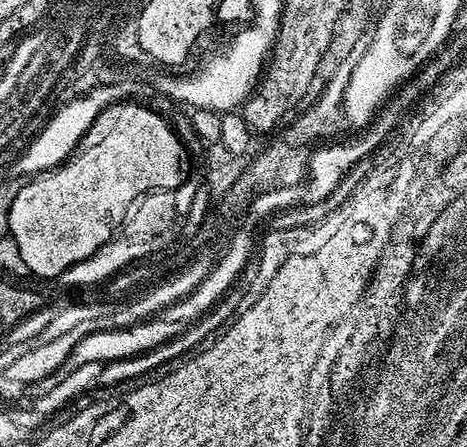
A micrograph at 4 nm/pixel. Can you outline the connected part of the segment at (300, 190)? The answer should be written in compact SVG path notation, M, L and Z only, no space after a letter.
M397 102L394 104L394 108L390 108L390 112L385 114L378 112L376 119L369 125L368 130L363 131L357 137L359 140L352 140L356 138L346 138L341 141L343 144L338 144L340 142L330 142L325 146L318 146L320 148L315 147L313 149L315 152L310 156L310 180L304 181L303 184L294 184L291 188L275 186L268 189L264 194L260 194L256 199L249 201L248 207L250 207L251 214L269 218L275 212L281 212L284 208L320 202L324 198L328 198L328 194L332 194L332 190L336 190L340 178L344 178L344 174L348 174L348 170L352 166L356 166L356 162L360 162L360 158L378 152L374 144L378 143L378 139L384 138L384 130L390 128L391 123L395 121L396 114L399 113L402 106L403 102Z

